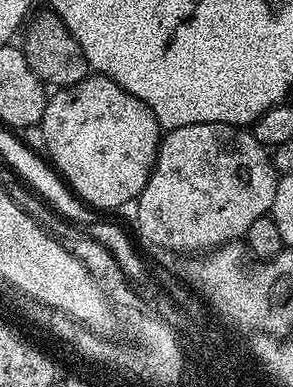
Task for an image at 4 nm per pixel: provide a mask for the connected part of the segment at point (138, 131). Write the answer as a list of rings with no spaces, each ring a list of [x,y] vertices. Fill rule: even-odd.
[[[96,73],[48,96],[40,131],[57,174],[94,209],[121,207],[136,200],[153,171],[163,134],[139,97],[131,97],[127,89]]]

